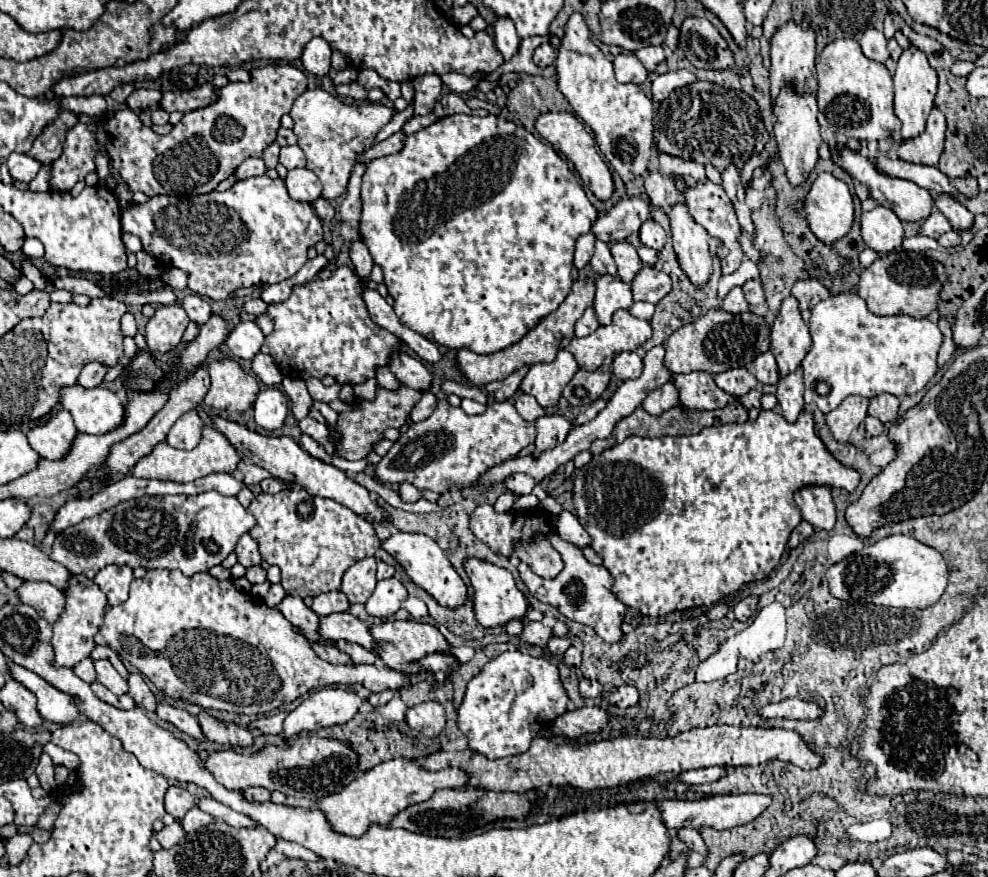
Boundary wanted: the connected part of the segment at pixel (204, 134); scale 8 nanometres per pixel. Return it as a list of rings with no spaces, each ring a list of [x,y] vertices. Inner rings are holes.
[[[266,65],[252,69],[250,83],[228,83],[226,87],[218,89],[218,101],[196,111],[184,113],[182,121],[172,127],[168,135],[158,135],[152,131],[152,127],[142,125],[138,115],[132,109],[122,109],[110,115],[104,121],[98,123],[76,123],[66,133],[64,151],[62,155],[52,163],[50,167],[50,189],[66,193],[70,191],[78,181],[84,181],[84,177],[92,171],[96,171],[94,157],[98,153],[108,153],[112,159],[114,169],[120,173],[120,177],[126,181],[130,191],[142,191],[148,197],[154,195],[200,195],[210,193],[216,189],[216,185],[230,177],[236,167],[248,159],[248,157],[262,157],[264,149],[276,141],[276,133],[280,129],[280,117],[284,113],[290,113],[292,103],[300,93],[306,91],[306,75],[298,71],[292,65]]]

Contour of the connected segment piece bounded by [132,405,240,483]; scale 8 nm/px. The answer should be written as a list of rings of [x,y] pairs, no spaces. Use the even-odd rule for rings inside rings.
[[[197,405],[195,410],[202,415],[204,427],[202,430],[202,439],[198,443],[196,449],[192,451],[180,451],[180,449],[172,449],[168,443],[158,443],[150,455],[142,457],[134,469],[132,475],[134,477],[144,477],[144,479],[158,479],[158,481],[178,481],[178,483],[188,483],[200,477],[206,477],[210,473],[232,473],[240,461],[238,451],[230,445],[230,441],[216,431],[212,425],[212,420],[204,412],[201,405]]]

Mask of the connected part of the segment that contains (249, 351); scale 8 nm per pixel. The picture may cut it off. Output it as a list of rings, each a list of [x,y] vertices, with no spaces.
[[[254,321],[238,323],[224,341],[234,357],[250,361],[254,355],[260,353],[260,345],[264,343],[264,333]]]

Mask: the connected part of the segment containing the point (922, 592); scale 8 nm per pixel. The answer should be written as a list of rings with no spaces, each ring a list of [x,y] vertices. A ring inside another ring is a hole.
[[[892,535],[892,537],[880,539],[880,541],[864,547],[862,551],[856,551],[850,557],[834,563],[826,571],[826,579],[830,583],[830,593],[842,601],[874,603],[874,605],[896,607],[896,609],[926,609],[942,597],[946,583],[948,583],[948,567],[946,567],[944,557],[936,549],[920,543],[914,537]]]

